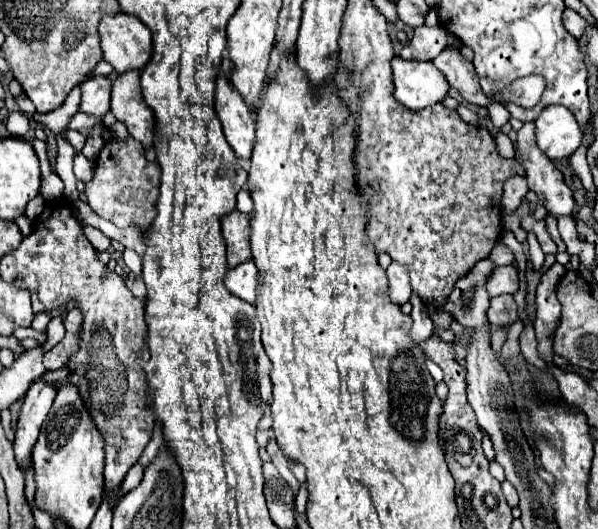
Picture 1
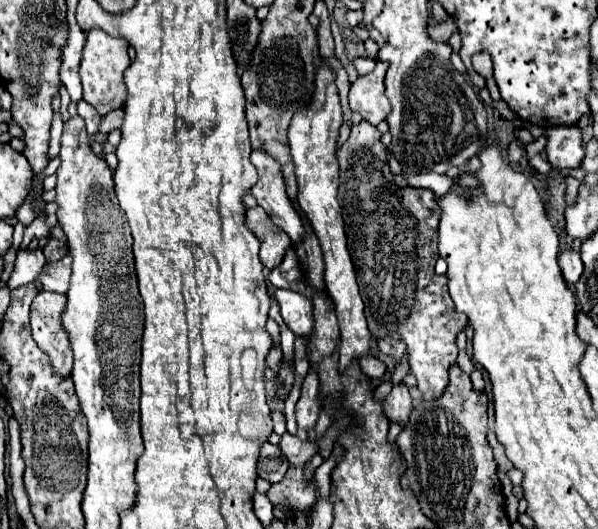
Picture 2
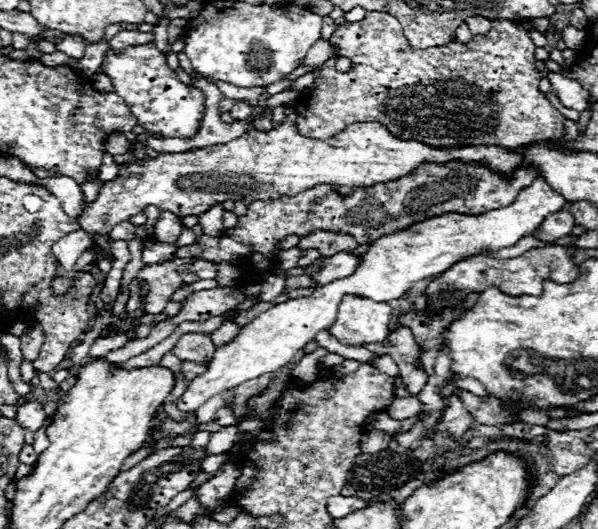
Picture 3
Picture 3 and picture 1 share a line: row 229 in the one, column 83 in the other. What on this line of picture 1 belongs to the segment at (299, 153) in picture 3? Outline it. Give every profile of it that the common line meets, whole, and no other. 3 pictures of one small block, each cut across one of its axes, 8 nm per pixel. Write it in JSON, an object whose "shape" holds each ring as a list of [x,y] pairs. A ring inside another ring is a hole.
{"shape":[[[90,78],[80,84],[80,90],[80,112],[92,114],[102,120],[110,110],[110,78]]]}

